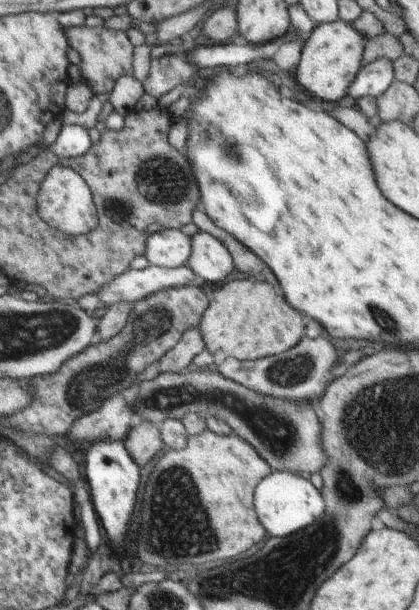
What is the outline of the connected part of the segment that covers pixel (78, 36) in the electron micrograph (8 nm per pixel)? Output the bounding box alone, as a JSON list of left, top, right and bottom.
[66,25,134,95]

